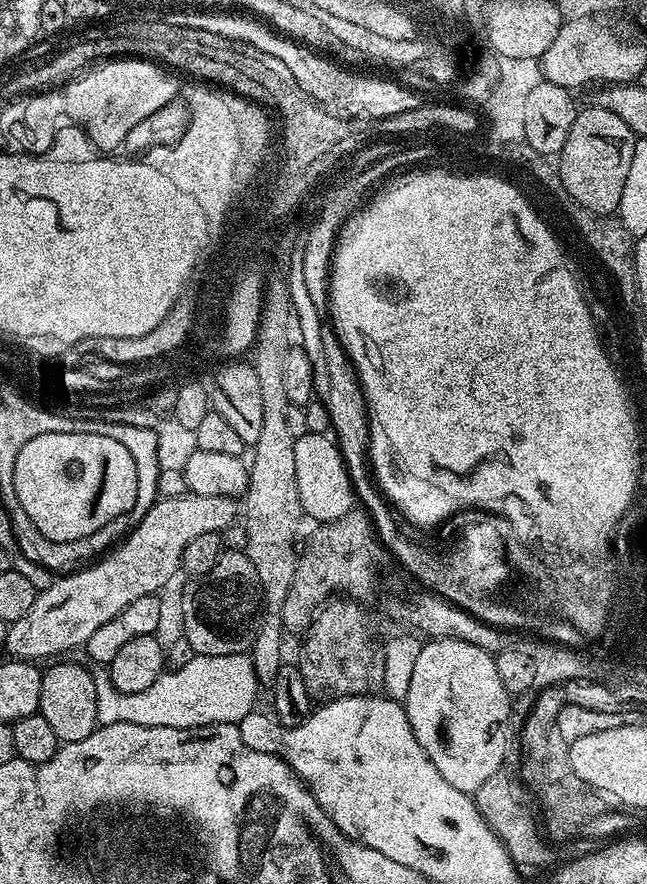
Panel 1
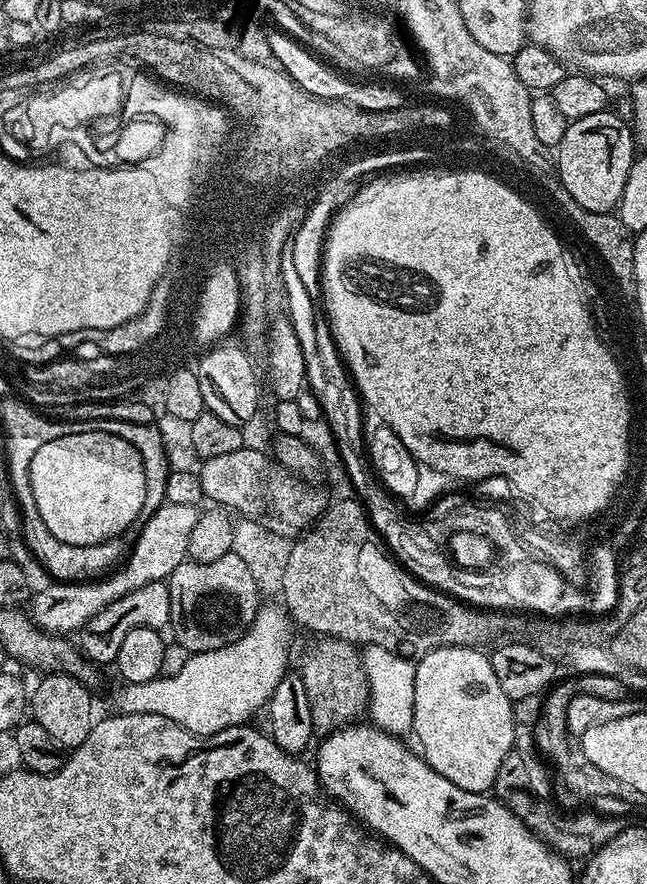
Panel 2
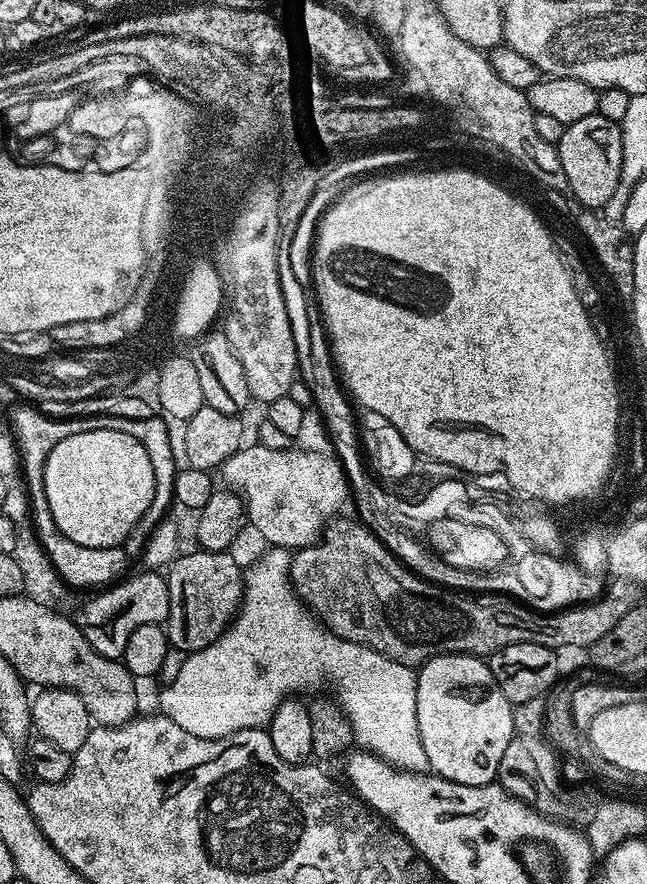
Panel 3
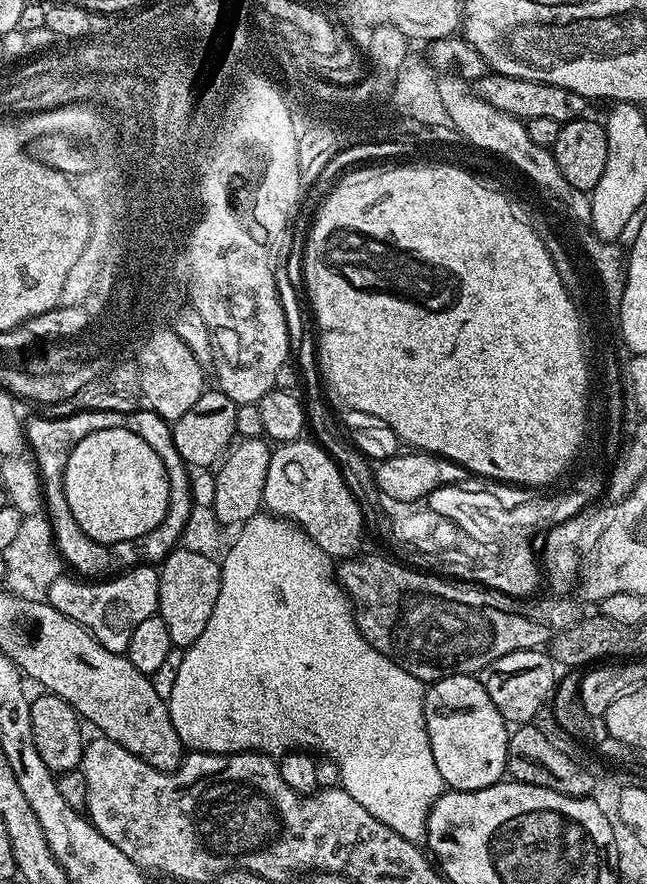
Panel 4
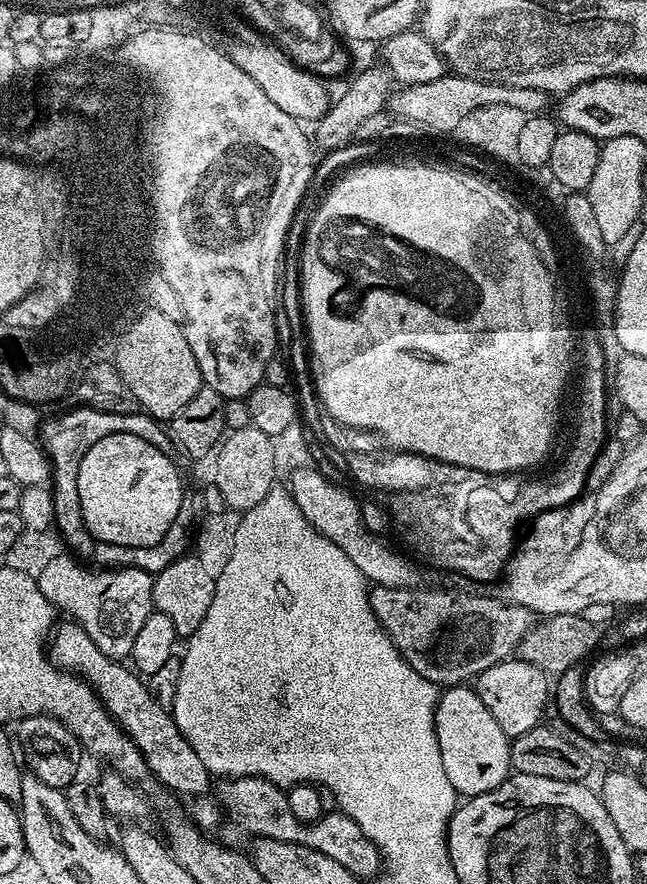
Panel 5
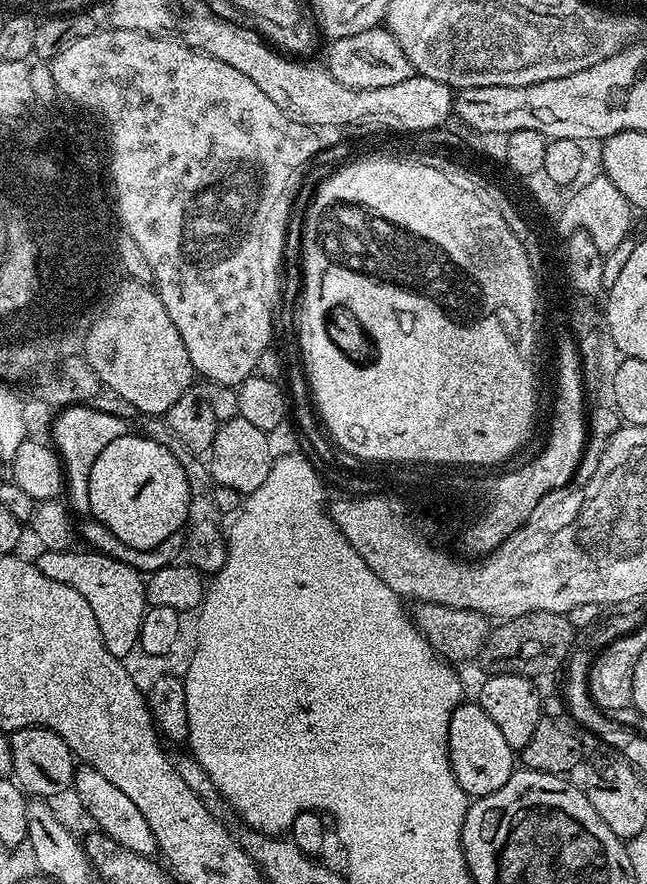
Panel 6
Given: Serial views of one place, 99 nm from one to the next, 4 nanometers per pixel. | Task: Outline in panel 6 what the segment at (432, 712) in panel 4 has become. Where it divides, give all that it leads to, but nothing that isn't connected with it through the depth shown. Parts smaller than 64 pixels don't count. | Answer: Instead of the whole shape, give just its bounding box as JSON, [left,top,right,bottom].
[448,702,514,798]

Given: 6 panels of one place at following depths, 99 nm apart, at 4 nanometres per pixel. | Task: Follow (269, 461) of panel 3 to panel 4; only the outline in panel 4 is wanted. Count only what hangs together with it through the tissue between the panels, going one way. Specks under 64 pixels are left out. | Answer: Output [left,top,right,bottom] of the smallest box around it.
[263,439,365,558]

